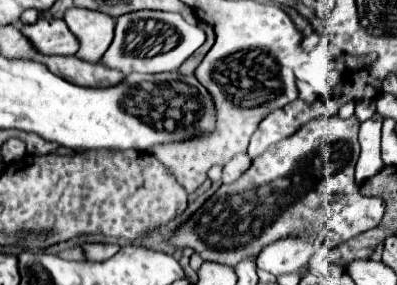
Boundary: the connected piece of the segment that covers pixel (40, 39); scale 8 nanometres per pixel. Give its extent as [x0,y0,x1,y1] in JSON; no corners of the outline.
[19,18,79,56]

